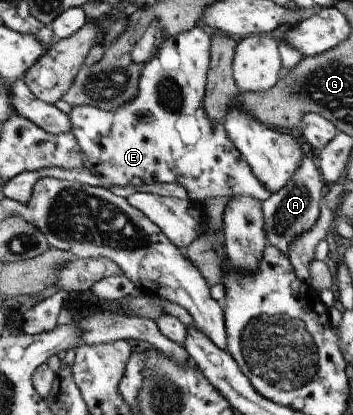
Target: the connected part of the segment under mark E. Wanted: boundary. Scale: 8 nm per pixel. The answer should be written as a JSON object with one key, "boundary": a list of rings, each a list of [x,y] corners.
{"boundary":[[[198,26],[188,30],[187,32],[172,36],[167,39],[158,50],[158,53],[148,62],[144,64],[142,68],[138,93],[129,102],[126,102],[122,107],[119,107],[116,111],[105,112],[94,106],[74,106],[72,112],[68,115],[71,119],[72,133],[76,136],[78,145],[84,154],[83,167],[87,169],[89,173],[98,175],[101,180],[106,183],[113,183],[116,185],[146,185],[154,182],[158,183],[179,183],[189,195],[190,201],[196,203],[204,203],[206,200],[214,198],[231,198],[232,196],[249,195],[256,199],[267,200],[271,194],[265,187],[256,179],[253,174],[252,168],[249,163],[243,158],[240,150],[234,145],[234,142],[229,138],[229,135],[225,133],[224,123],[220,123],[211,120],[203,108],[204,96],[206,93],[207,84],[207,71],[210,65],[210,48],[211,48],[211,36],[206,34],[203,27]]]}

